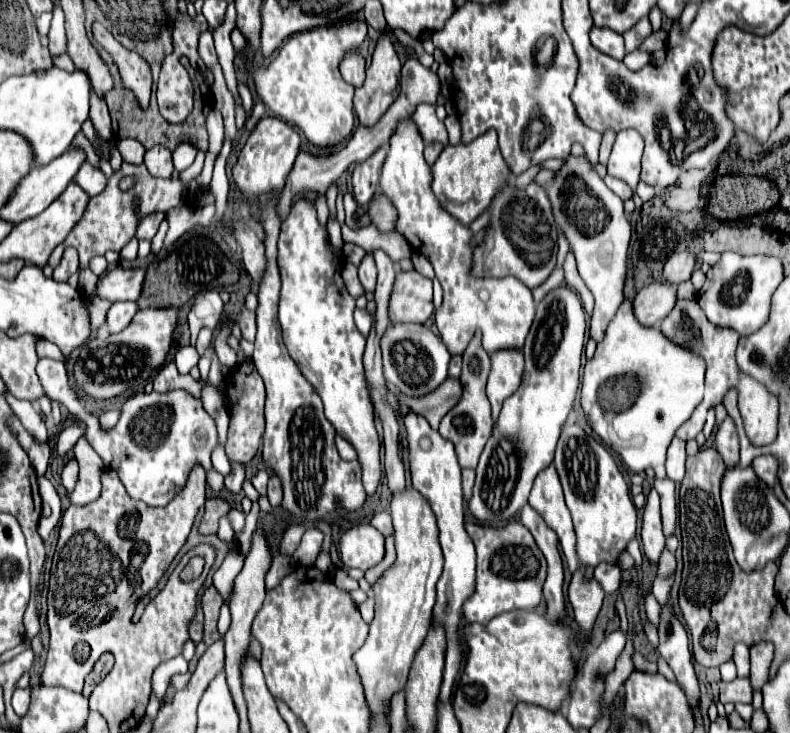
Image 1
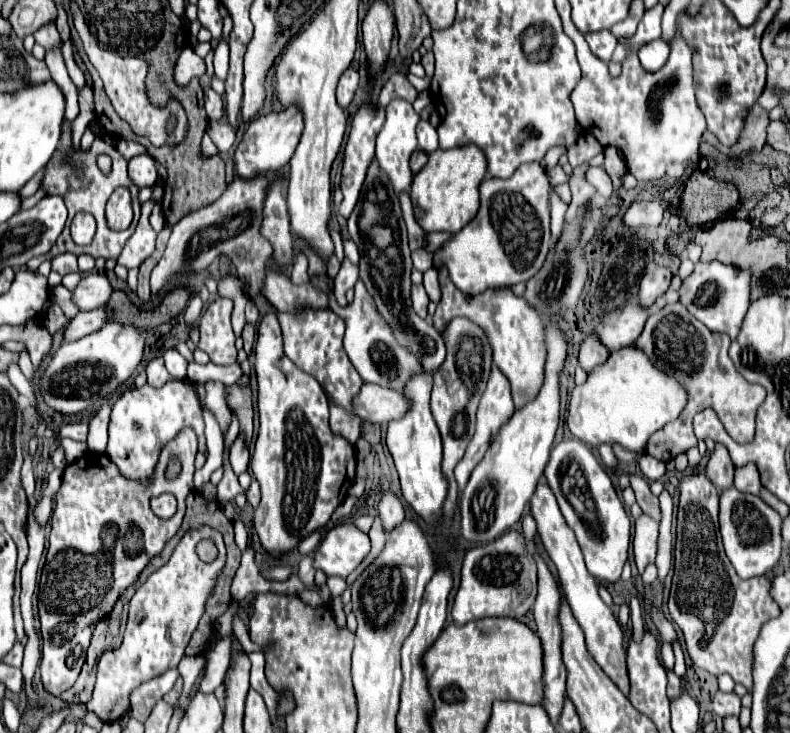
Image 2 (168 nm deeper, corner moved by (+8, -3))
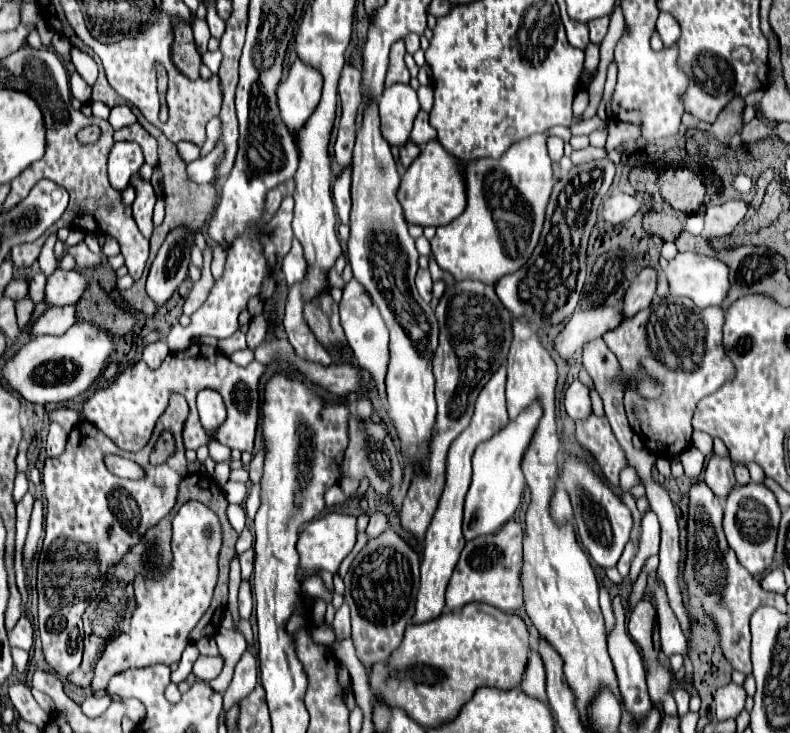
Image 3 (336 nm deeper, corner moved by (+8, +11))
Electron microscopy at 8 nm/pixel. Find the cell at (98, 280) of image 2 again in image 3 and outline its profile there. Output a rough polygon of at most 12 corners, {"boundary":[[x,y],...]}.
{"boundary":[[79,270],[47,276],[45,304],[75,304],[89,280]]}

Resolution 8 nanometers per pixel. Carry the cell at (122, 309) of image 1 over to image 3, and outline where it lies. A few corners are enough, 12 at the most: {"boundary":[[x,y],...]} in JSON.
{"boundary":[[75,306],[47,308],[27,328],[31,336],[59,336],[75,324]]}

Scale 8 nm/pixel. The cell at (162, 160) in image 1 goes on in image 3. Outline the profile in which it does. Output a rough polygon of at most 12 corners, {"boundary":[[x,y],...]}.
{"boundary":[[115,142],[107,174],[115,190],[125,190],[139,172],[143,152],[135,142]]}

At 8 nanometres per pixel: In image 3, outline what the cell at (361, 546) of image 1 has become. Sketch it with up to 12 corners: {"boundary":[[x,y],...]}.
{"boundary":[[331,512],[299,532],[305,578],[337,572],[355,546],[355,516]]}

